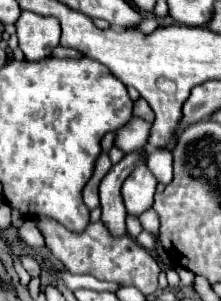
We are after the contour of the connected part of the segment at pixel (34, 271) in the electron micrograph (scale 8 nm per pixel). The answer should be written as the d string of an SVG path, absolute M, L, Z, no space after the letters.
M21 255L20 261L31 277L40 277L41 267L33 257L30 255Z

